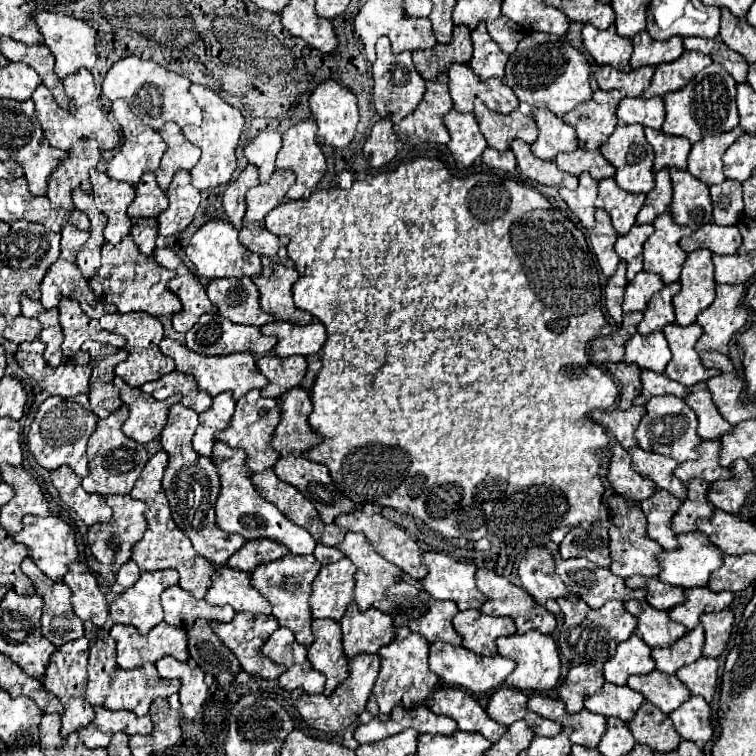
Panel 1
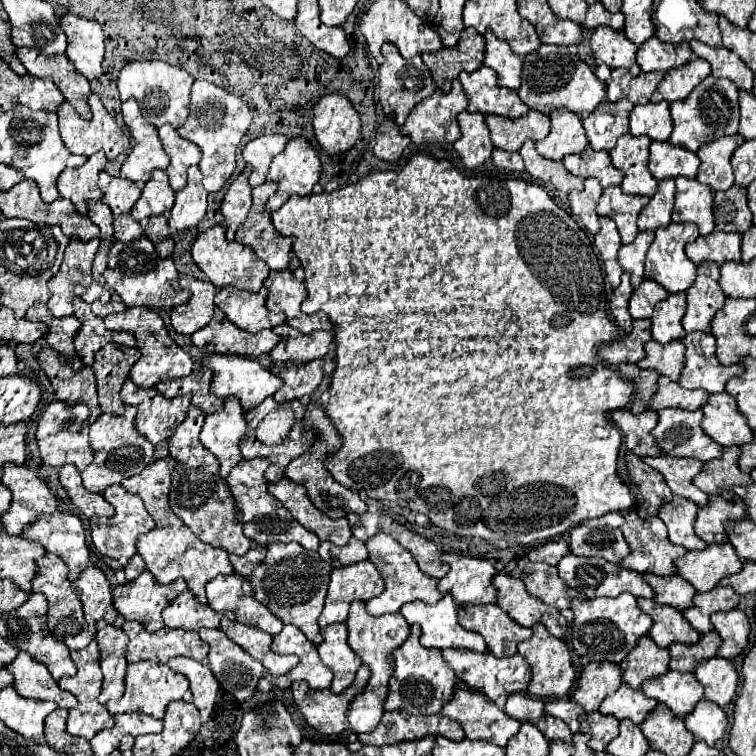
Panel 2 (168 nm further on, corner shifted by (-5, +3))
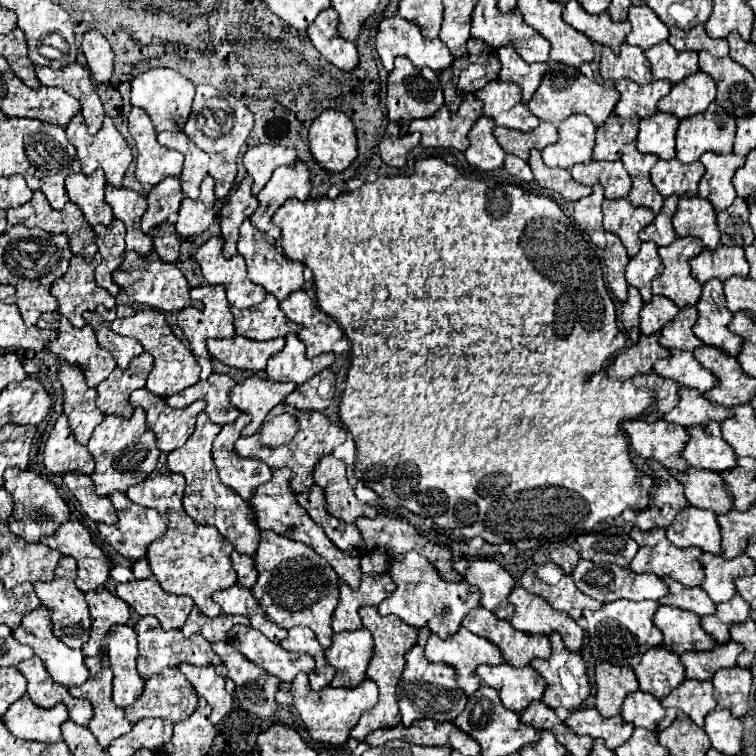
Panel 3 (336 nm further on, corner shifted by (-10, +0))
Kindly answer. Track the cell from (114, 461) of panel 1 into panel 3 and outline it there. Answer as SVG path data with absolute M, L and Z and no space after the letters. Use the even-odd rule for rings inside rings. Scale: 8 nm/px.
M136 408L132 418L106 416L102 424L98 424L96 430L92 432L92 438L88 442L88 452L96 462L96 468L90 478L94 480L96 492L100 496L110 496L116 490L126 492L130 486L144 482L150 476L150 472L156 468L160 458L156 436L146 426L146 416L142 408Z

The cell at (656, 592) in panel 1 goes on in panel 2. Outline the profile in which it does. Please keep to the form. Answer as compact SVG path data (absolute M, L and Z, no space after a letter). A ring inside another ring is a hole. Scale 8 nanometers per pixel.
M643 573L643 579L651 585L651 589L655 591L653 601L655 603L667 603L679 611L691 607L693 595L697 593L695 587L685 581L679 575L671 575L671 577L657 577L653 573Z

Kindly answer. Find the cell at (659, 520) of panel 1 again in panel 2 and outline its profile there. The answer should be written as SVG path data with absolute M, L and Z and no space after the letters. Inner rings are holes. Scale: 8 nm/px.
M673 495L671 501L665 501L659 509L659 517L667 525L669 541L681 545L685 549L705 549L707 543L701 541L693 531L693 521L697 517L699 507L689 499Z

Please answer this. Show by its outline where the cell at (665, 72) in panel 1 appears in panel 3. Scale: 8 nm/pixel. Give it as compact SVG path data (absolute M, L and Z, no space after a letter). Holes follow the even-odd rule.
M696 72L684 78L680 84L674 84L670 94L664 96L658 104L660 112L674 114L676 118L688 118L700 114L716 96L716 84L704 72Z

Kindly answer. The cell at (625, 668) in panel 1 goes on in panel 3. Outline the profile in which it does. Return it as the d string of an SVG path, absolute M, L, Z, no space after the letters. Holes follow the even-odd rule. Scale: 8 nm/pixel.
M662 646L652 648L652 652L646 652L634 672L638 676L640 690L656 698L668 696L678 684L686 680L680 658Z

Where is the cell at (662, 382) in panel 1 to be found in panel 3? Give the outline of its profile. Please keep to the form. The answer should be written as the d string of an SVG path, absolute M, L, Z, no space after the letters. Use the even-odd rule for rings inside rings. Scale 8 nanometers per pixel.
M680 386L678 406L664 416L664 420L672 422L672 424L680 424L684 428L700 426L710 420L722 422L726 418L732 418L732 412L728 412L728 408L726 410L716 408L716 404L712 404L700 390L686 388L686 386Z

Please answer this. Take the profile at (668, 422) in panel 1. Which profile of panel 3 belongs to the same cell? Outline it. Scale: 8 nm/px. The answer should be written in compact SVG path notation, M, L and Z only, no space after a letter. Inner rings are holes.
M704 424L704 428L690 428L690 440L682 452L686 462L694 468L724 472L736 466L732 446L722 438L720 424Z

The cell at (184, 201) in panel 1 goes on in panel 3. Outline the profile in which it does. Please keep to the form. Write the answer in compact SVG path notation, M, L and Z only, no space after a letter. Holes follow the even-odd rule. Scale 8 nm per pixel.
M206 176L200 184L200 196L196 200L182 200L176 220L176 232L180 236L202 234L214 220L214 200L214 180L212 176Z

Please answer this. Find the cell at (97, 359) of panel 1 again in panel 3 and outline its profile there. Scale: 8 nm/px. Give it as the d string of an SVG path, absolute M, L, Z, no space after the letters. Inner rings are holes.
M144 352L136 356L136 360L132 360L132 364L126 370L116 368L112 376L108 376L102 384L98 384L96 406L104 414L116 414L122 418L130 418L134 412L134 406L130 404L128 398L136 388L144 388L152 366L154 366L152 356Z

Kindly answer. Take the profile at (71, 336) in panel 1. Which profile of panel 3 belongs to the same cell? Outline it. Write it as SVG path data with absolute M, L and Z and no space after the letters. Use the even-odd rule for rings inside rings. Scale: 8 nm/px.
M108 324L96 328L96 338L98 338L100 346L106 348L116 358L116 362L118 362L120 368L128 368L130 360L134 356L140 356L144 352L144 348L140 346L140 342L136 342L132 338L126 338L126 336L114 334Z

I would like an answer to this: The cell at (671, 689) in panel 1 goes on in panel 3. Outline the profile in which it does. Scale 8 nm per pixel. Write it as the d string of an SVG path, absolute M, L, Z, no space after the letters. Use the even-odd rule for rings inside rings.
M684 680L684 684L680 684L678 688L674 688L664 700L662 704L666 708L678 708L682 710L686 716L690 716L690 720L704 728L704 718L708 712L712 712L716 708L716 698L714 698L714 686L712 682L698 682L698 680Z

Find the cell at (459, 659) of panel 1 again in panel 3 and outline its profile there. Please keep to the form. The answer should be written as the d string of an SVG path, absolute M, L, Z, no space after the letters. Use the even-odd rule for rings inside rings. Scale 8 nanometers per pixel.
M502 662L500 666L490 666L490 664L482 664L478 670L476 670L476 674L480 676L480 680L482 680L482 684L486 684L486 686L492 686L498 694L500 694L500 698L502 698L502 704L506 706L506 708L510 708L510 710L514 710L514 712L522 712L530 702L534 702L534 700L542 700L542 696L544 696L544 690L546 690L546 680L544 678L540 678L536 672L534 672L534 668L512 668L510 664L506 664L506 662Z

